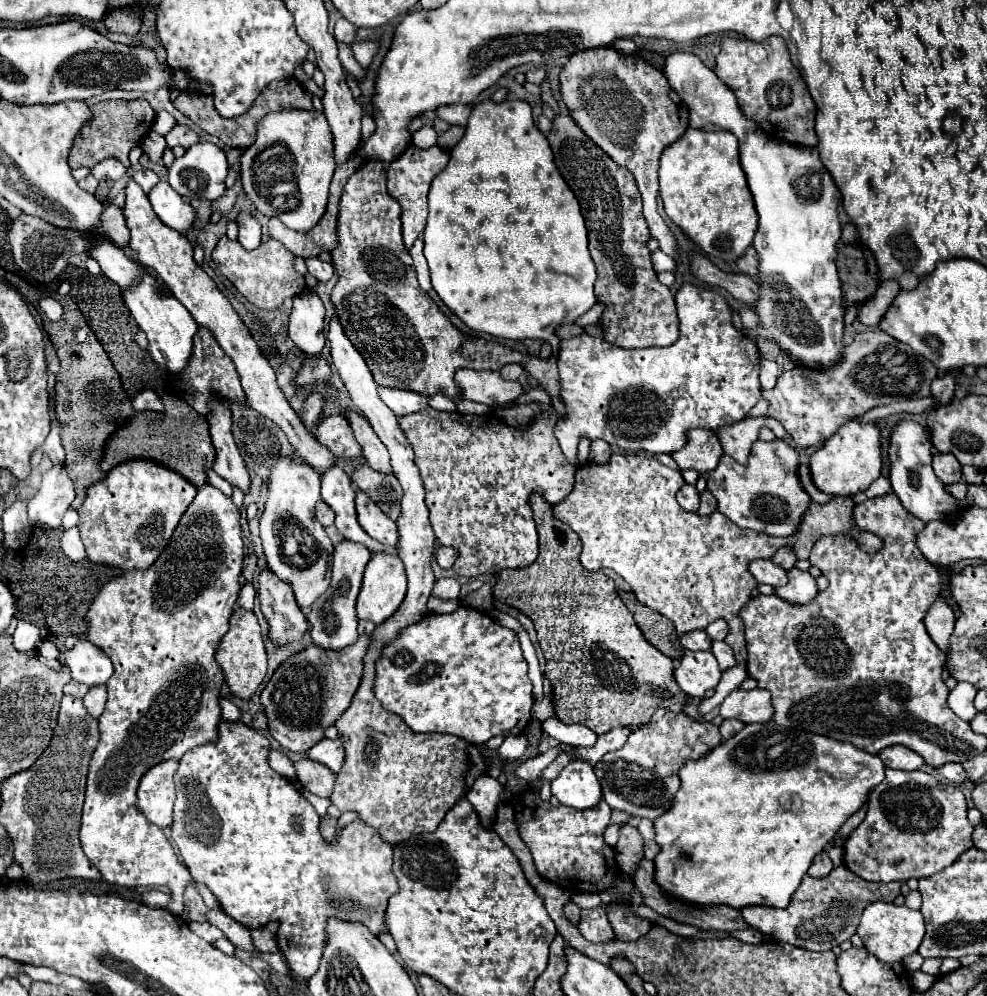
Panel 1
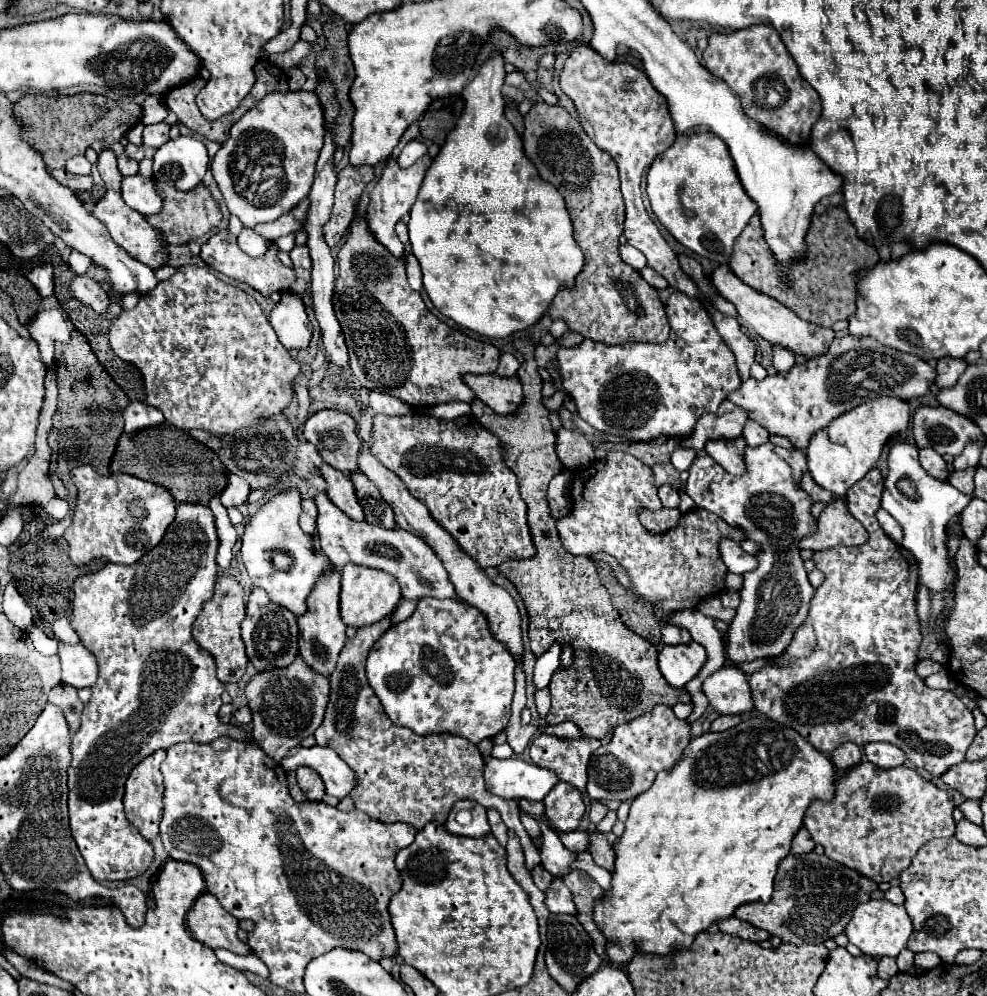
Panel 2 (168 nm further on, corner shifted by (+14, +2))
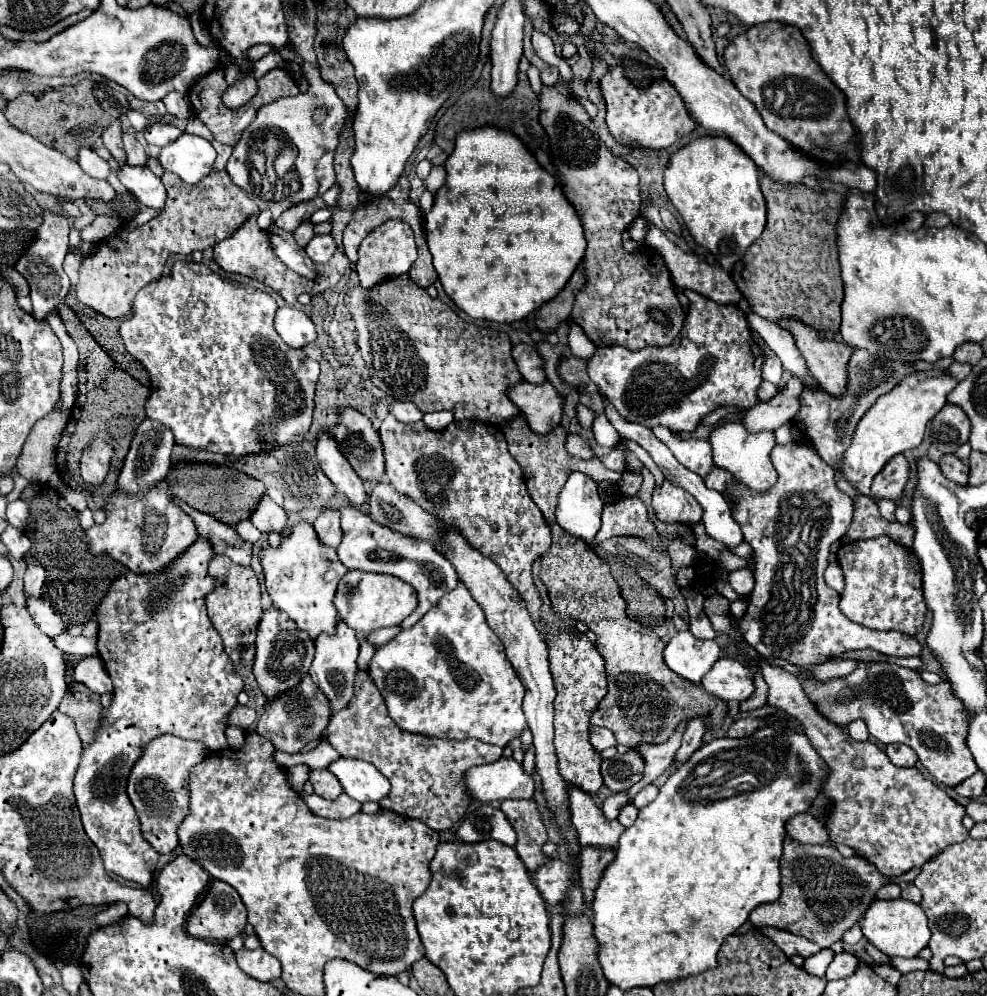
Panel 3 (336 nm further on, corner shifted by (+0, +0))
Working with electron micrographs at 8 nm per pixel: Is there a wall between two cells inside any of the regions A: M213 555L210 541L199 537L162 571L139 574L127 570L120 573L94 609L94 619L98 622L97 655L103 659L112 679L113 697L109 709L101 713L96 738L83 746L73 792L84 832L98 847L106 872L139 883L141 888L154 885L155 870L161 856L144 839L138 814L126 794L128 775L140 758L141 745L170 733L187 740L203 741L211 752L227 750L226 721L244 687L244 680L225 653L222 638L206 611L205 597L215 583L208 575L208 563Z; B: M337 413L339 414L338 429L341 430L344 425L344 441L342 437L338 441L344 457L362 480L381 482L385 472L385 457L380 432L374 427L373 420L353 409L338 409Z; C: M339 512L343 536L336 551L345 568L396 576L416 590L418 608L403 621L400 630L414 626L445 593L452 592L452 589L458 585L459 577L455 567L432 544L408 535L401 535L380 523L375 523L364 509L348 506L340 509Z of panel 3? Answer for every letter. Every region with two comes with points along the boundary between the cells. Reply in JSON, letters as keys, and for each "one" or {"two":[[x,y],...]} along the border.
{"A":"one","B":"one","C":"one"}

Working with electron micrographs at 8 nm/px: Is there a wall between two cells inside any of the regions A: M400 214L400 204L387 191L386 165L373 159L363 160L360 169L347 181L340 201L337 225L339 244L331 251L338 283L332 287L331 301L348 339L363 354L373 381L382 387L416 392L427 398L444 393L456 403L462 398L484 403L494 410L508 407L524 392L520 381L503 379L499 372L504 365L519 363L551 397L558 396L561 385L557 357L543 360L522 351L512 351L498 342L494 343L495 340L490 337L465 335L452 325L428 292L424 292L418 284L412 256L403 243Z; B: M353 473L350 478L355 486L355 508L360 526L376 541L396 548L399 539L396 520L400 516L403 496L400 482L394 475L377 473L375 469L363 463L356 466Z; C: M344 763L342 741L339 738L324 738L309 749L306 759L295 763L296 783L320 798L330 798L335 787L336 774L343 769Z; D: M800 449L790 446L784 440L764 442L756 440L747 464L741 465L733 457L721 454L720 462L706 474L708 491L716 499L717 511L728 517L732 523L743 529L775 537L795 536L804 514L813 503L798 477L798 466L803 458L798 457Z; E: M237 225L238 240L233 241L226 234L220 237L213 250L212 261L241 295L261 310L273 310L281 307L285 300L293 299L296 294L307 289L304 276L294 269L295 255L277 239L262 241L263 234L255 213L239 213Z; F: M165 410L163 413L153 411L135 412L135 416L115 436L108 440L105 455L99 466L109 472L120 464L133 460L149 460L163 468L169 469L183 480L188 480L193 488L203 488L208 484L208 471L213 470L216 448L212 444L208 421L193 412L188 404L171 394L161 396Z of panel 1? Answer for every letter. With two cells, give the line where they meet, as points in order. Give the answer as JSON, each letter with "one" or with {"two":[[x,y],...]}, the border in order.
{"A":{"two":[[498,372],[485,369],[461,368],[454,375],[454,381],[458,385],[461,397]]},"B":{"two":[[355,488],[357,487],[364,492],[395,522]]},"C":{"two":[[306,758],[325,764],[335,774]]},"D":"one","E":{"two":[[237,241],[246,249],[256,248],[262,241]]},"F":"one"}

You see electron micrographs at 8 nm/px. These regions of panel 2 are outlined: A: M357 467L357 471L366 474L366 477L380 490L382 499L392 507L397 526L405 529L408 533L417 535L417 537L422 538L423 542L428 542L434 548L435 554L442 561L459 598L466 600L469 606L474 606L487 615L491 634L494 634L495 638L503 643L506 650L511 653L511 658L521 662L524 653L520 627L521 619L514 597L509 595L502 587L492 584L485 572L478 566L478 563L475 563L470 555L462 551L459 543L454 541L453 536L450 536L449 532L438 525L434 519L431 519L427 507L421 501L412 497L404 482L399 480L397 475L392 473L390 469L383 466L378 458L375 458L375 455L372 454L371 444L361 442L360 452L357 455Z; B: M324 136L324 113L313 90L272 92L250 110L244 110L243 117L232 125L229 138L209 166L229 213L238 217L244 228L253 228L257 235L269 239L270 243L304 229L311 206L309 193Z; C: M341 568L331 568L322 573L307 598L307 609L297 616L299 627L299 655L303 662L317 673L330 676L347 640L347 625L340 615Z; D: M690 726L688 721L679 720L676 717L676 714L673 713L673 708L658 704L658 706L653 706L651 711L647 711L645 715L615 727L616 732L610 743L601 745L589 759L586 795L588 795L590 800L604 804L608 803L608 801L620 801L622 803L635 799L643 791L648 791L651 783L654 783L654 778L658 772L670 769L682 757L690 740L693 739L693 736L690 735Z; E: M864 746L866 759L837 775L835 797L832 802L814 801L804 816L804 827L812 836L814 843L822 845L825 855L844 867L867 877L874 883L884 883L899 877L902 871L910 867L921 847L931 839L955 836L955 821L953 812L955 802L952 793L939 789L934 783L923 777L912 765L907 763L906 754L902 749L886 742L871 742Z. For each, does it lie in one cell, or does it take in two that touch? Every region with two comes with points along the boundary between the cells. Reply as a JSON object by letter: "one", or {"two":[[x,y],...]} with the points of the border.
{"A":"one","B":{"two":[[308,198],[303,198],[289,211],[286,211],[270,222],[258,223],[252,227]]},"C":"one","D":"one","E":{"two":[[867,761],[882,768],[903,766]]}}

